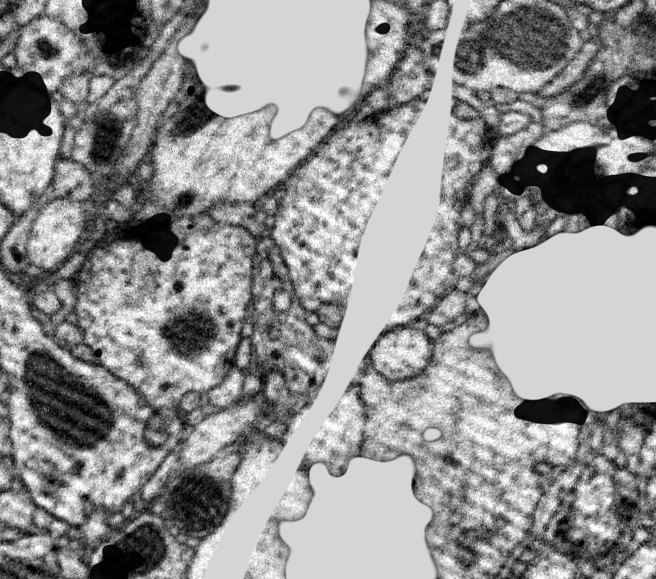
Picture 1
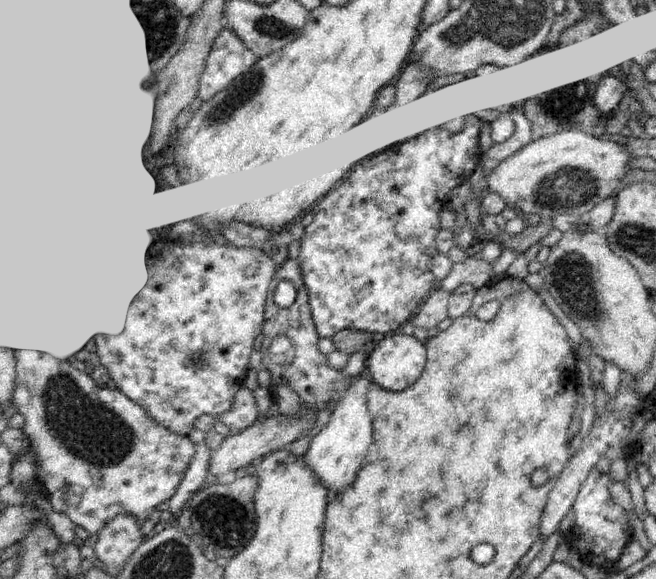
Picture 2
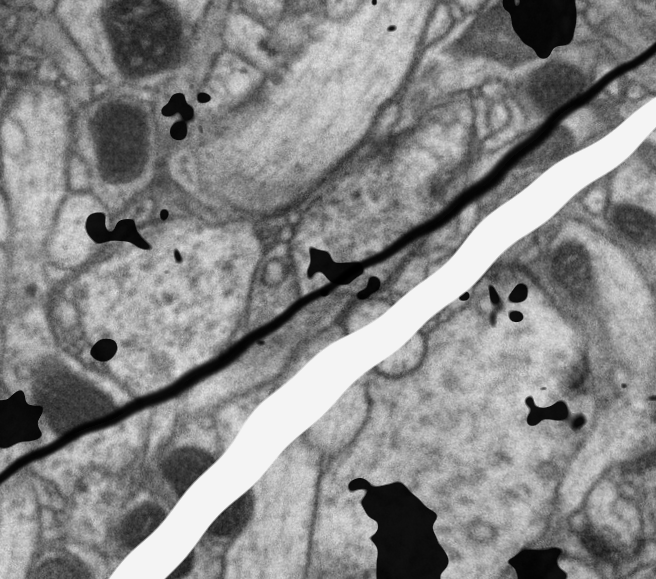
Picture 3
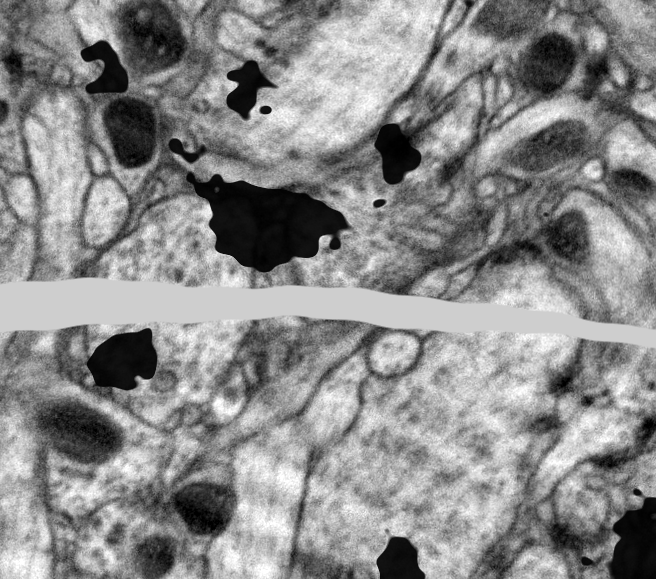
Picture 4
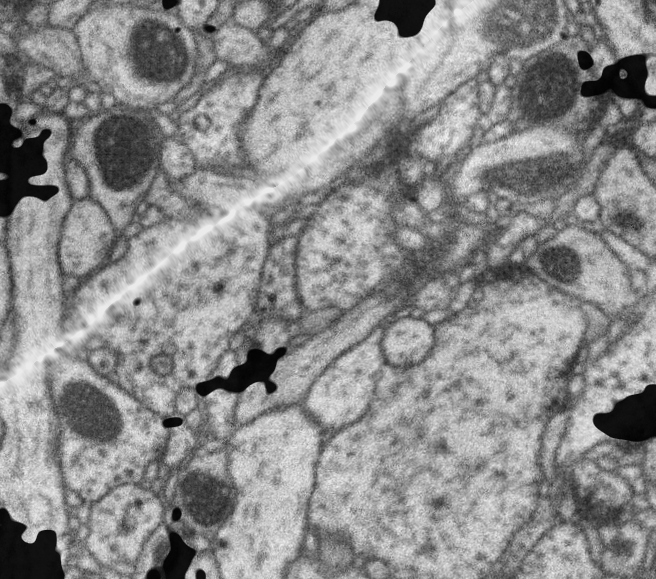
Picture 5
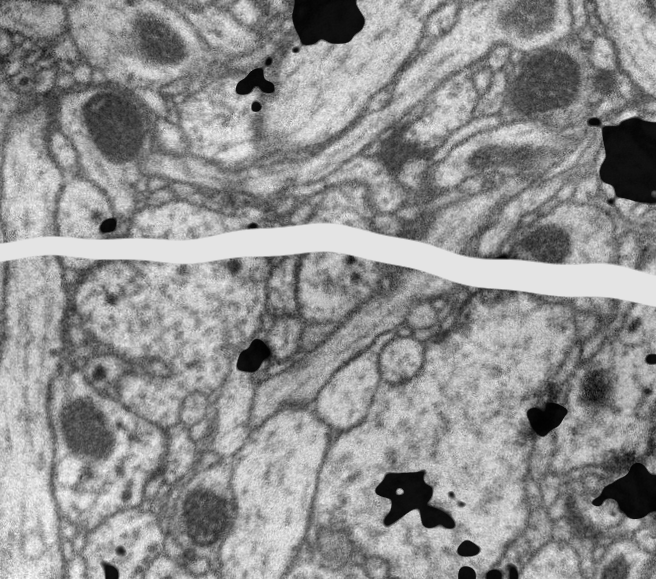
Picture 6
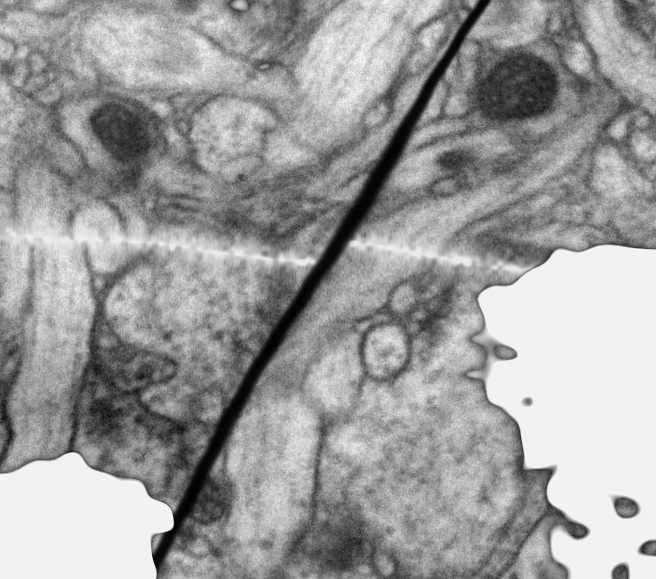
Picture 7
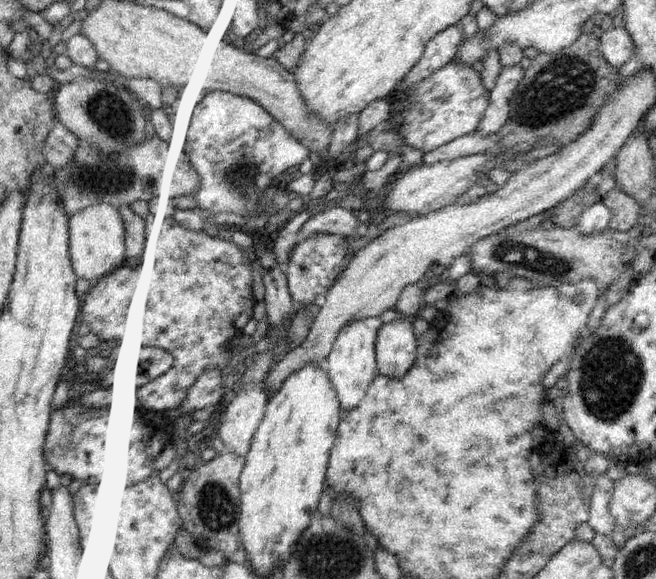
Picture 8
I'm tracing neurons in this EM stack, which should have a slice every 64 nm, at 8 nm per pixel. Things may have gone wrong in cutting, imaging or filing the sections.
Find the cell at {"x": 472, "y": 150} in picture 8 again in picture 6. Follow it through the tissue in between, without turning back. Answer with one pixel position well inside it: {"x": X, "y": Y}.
{"x": 479, "y": 126}

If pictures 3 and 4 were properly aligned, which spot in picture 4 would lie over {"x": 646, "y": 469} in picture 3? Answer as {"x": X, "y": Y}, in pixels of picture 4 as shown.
{"x": 619, "y": 462}

